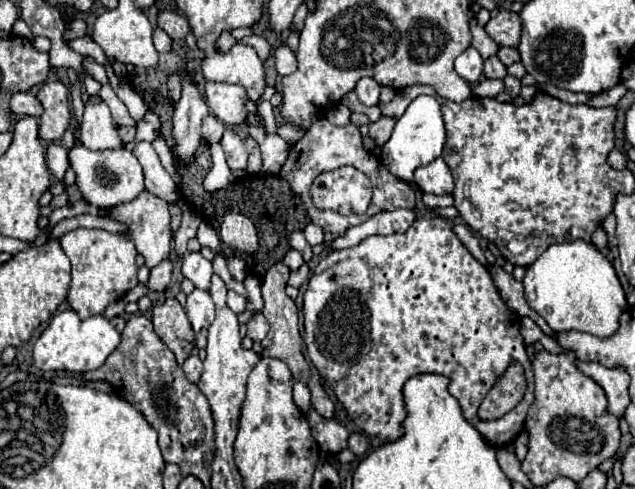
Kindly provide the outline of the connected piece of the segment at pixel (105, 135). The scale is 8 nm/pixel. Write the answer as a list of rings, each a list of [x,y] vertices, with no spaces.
[[[89,97],[89,103],[85,105],[79,143],[91,151],[123,147],[117,125],[113,125],[111,111],[101,97]]]

